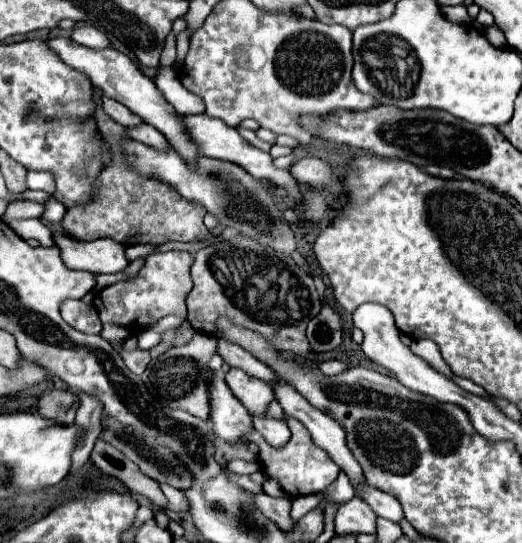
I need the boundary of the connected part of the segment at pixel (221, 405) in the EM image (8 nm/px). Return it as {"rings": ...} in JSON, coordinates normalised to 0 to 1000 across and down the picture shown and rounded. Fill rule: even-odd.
{"rings":[[[412,689],[404,700],[404,777],[408,796],[431,814],[469,810],[466,803],[485,788],[481,762],[439,722],[427,689]]]}

